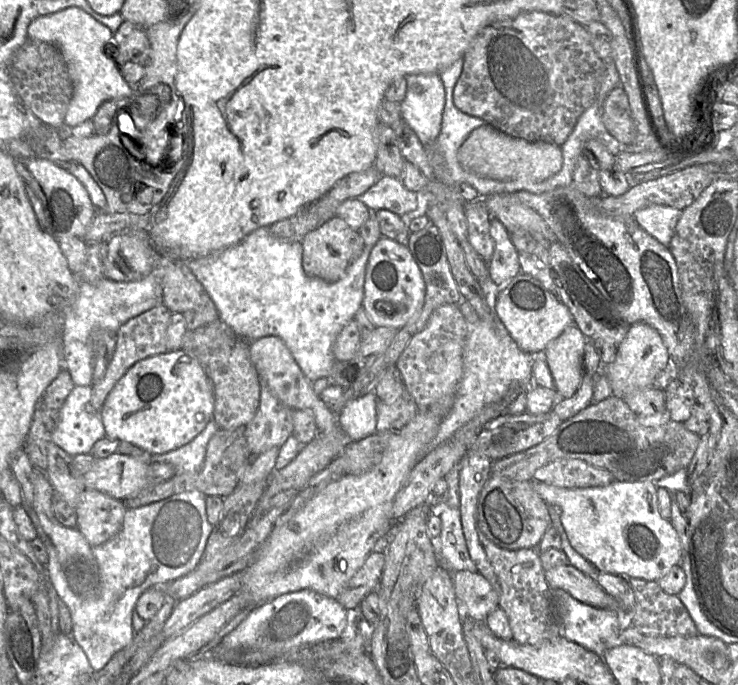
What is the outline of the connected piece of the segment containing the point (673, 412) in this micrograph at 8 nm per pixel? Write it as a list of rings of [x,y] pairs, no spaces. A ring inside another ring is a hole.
[[[674,379],[663,392],[665,407],[669,411],[671,420],[685,422],[690,417],[693,407],[697,405],[690,387],[680,379]]]

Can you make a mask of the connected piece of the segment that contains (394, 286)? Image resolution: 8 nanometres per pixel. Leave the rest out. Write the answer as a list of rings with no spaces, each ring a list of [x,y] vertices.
[[[381,236],[369,255],[362,301],[374,326],[401,329],[423,307],[425,291],[422,272],[406,243]]]

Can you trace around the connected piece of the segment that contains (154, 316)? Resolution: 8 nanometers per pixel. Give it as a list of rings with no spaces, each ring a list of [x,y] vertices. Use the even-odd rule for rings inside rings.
[[[163,305],[154,307],[128,320],[116,335],[116,348],[102,379],[92,386],[90,406],[92,412],[101,411],[105,400],[118,381],[137,362],[151,356],[169,352],[167,330],[172,313]]]

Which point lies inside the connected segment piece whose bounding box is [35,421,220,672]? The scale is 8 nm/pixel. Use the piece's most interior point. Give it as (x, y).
(160, 542)

